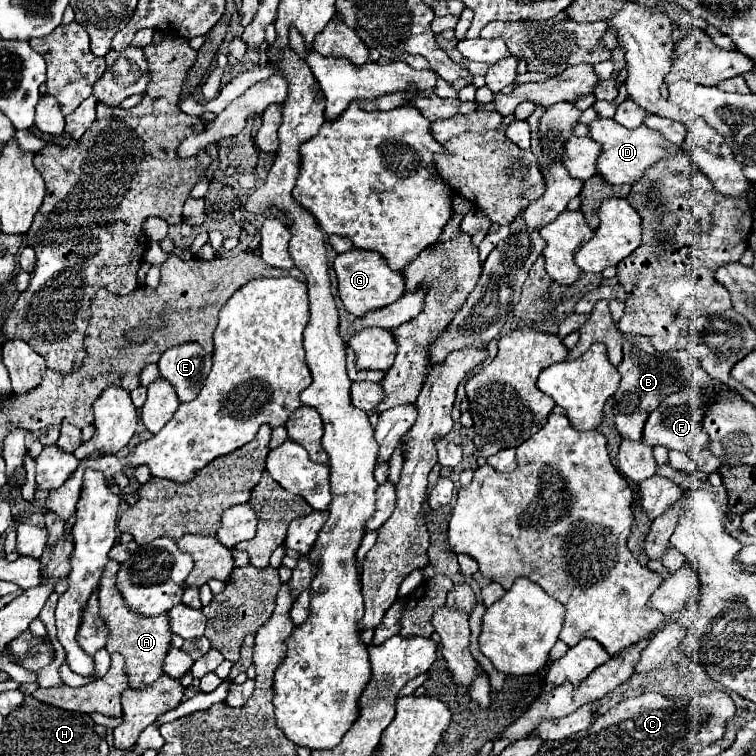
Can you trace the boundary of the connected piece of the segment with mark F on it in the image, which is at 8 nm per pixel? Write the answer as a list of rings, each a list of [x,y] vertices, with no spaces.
[[[691,386],[691,388],[683,388],[677,394],[671,394],[663,400],[663,404],[659,404],[659,408],[655,408],[643,428],[643,440],[647,440],[647,444],[651,446],[665,446],[669,450],[679,450],[679,452],[689,452],[693,450],[705,450],[709,444],[709,436],[703,430],[703,418],[707,412],[707,406],[717,400],[721,396],[721,392],[717,388],[703,388],[703,386]]]

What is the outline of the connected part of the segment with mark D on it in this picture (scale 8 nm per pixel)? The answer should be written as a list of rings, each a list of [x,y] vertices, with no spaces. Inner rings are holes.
[[[611,118],[595,120],[589,126],[591,126],[589,136],[603,146],[603,154],[597,160],[597,170],[599,170],[601,176],[605,176],[605,180],[609,184],[635,184],[635,180],[643,178],[643,174],[645,174],[645,170],[649,166],[655,166],[659,160],[669,158],[669,156],[673,156],[673,154],[677,154],[681,150],[681,146],[659,138],[657,132],[651,132],[645,126],[627,130],[627,128],[619,126],[619,122],[615,122]]]

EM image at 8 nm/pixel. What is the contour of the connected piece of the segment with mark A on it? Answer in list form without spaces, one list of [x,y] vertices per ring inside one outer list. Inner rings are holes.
[[[111,560],[103,572],[101,586],[99,586],[99,604],[103,612],[103,620],[107,620],[107,626],[111,628],[111,642],[107,642],[107,652],[119,652],[125,656],[125,670],[129,676],[131,688],[141,688],[143,684],[151,686],[161,674],[163,674],[163,662],[167,656],[167,650],[171,648],[171,626],[167,612],[159,616],[141,616],[139,612],[133,612],[125,602],[117,588],[117,572],[121,570],[121,564]]]

